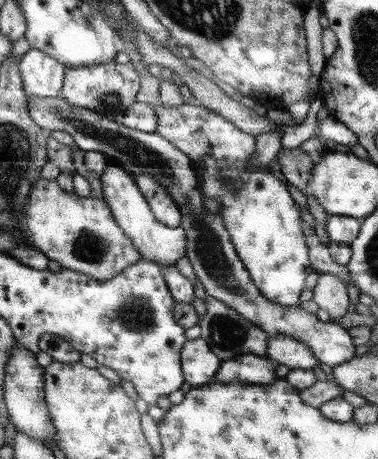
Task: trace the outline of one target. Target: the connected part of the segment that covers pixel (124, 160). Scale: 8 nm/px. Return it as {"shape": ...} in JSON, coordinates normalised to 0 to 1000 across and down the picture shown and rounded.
{"shape":[[[79,209],[77,235],[87,257],[127,288],[161,283],[185,292],[198,322],[225,331],[272,333],[349,381],[378,377],[413,386],[479,453],[484,484],[476,490],[497,510],[495,562],[550,645],[569,647],[585,660],[606,664],[606,671],[619,673],[648,697],[680,706],[709,734],[759,730],[786,739],[807,756],[817,756],[817,765],[844,793],[865,793],[878,802],[897,800],[902,793],[923,791],[942,776],[944,758],[934,749],[934,739],[897,704],[849,702],[836,684],[807,680],[791,664],[765,664],[765,671],[754,671],[754,664],[706,654],[706,647],[688,636],[667,610],[664,595],[648,584],[646,569],[627,558],[624,540],[595,501],[582,466],[548,464],[537,455],[542,431],[524,403],[508,349],[437,305],[437,298],[421,296],[413,288],[373,288],[368,281],[341,279],[323,266],[312,268],[225,235],[193,233],[161,209],[146,214]]]}

